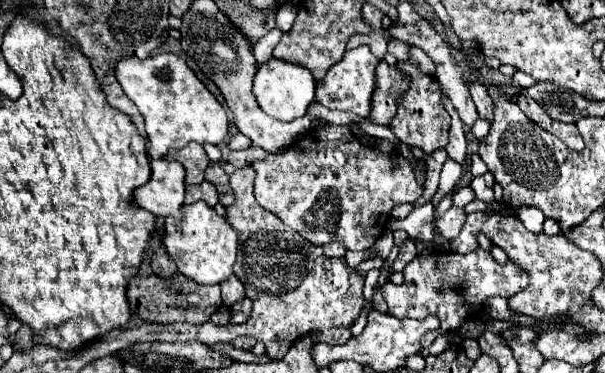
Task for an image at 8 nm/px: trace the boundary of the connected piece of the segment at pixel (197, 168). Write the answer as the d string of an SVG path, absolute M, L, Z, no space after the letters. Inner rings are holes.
M189 143L185 145L183 149L177 149L177 151L169 151L167 157L169 161L179 161L185 171L187 171L187 177L185 177L185 183L187 185L197 185L205 179L205 169L209 167L209 157L207 153L203 151L203 145L197 145L197 143Z

